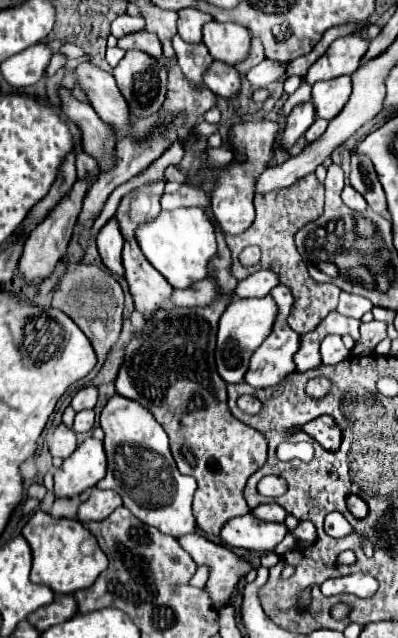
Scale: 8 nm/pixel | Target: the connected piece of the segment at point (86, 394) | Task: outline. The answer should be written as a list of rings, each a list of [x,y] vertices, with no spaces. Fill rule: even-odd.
[[[84,387],[80,389],[74,399],[72,399],[72,409],[78,413],[78,411],[84,411],[84,409],[92,409],[96,405],[96,397],[98,397],[98,391],[96,387]]]

